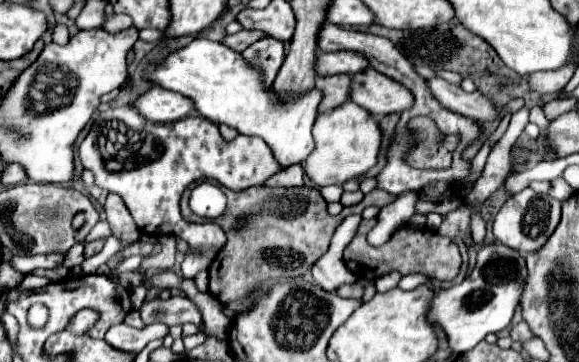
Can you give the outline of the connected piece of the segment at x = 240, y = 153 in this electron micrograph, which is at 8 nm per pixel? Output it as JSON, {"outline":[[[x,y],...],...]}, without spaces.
{"outline":[[[132,102],[100,112],[90,134],[80,144],[78,156],[82,166],[94,172],[96,186],[122,196],[142,232],[178,236],[190,244],[192,254],[182,264],[184,278],[194,278],[198,272],[208,270],[212,258],[226,242],[218,224],[190,224],[182,218],[180,196],[186,186],[198,178],[212,178],[230,190],[246,190],[264,184],[282,170],[270,146],[258,136],[236,136],[232,142],[226,142],[218,132],[218,124],[202,116],[156,124],[142,118]]]}

